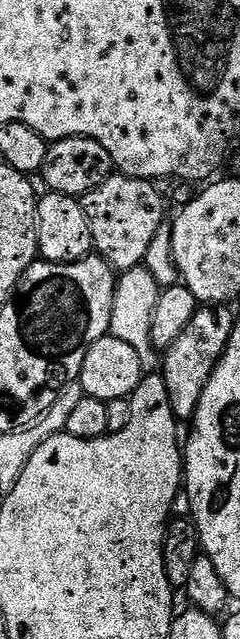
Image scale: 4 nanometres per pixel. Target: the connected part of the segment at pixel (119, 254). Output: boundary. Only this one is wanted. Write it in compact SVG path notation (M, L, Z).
M114 172L99 188L87 192L79 199L83 212L87 212L87 224L91 224L91 236L93 237L93 249L104 262L113 267L114 271L124 272L140 267L147 256L147 248L159 231L161 223L166 221L165 202L161 194L156 190L154 183L147 178L132 178L120 172Z

